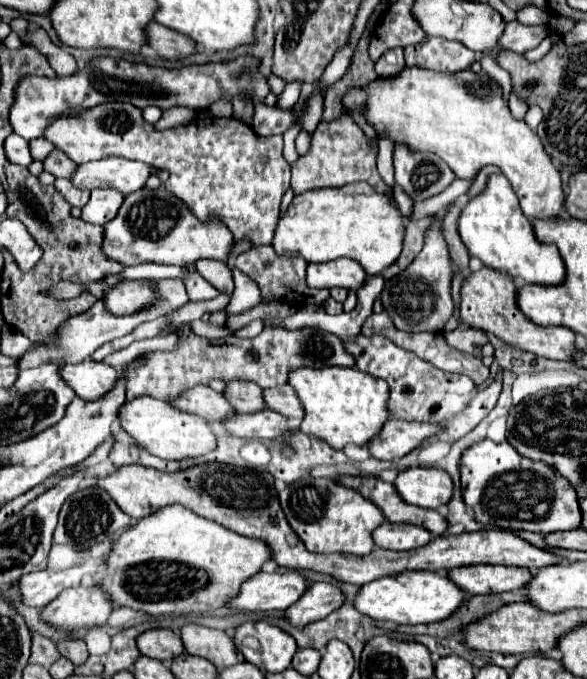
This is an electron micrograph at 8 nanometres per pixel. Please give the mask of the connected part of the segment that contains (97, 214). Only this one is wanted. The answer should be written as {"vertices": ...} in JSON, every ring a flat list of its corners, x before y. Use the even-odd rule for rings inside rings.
{"vertices":[[94,189,86,207,82,207,82,219,92,225,104,225,116,217,124,195,114,189]]}

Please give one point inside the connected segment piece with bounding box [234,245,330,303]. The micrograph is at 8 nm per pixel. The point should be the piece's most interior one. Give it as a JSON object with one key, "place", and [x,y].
{"place":[275,275]}

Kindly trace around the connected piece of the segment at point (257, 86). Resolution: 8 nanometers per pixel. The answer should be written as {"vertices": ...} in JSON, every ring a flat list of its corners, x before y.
{"vertices":[[242,55,228,61,218,63,204,63,204,65,188,65,182,69,166,69,166,67,150,67,146,63,130,63,126,59,114,57,94,57,84,69,68,77,40,77,40,75,26,75,16,85,16,99,10,107,10,125,12,131,24,139,42,137,46,125,60,117,70,115,72,107,74,113,106,103,106,101,128,101,136,107,156,105,160,109,172,107,188,107,192,111,208,111,214,99,232,93,250,97,254,105,254,131,260,135,284,133,286,129,298,125,300,131,314,135,318,123,322,121,324,111,324,93,312,93,304,111,300,115,294,109,272,109,264,103,264,97,269,94,266,75,260,71,262,59,254,55]]}

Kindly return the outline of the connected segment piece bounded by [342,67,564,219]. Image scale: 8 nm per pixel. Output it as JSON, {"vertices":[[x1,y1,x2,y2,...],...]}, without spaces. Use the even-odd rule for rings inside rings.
{"vertices":[[404,67,394,77,376,77,364,87,348,87,342,107,350,115,362,115,378,137,402,143,416,153,436,153,460,179,472,179,484,165,500,167,528,219,560,217,564,205,560,171,544,153,536,133,510,115,494,79,474,71,438,73]]}

